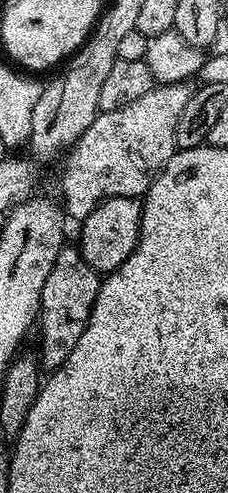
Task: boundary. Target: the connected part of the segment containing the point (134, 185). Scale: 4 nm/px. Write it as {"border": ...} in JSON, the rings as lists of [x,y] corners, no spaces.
{"border":[[[187,83],[156,84],[134,103],[95,117],[85,135],[61,157],[59,193],[63,196],[61,205],[66,216],[85,218],[99,202],[110,197],[142,198],[156,175],[177,152],[177,119],[181,119],[181,111],[185,111],[192,92],[192,86]]]}

